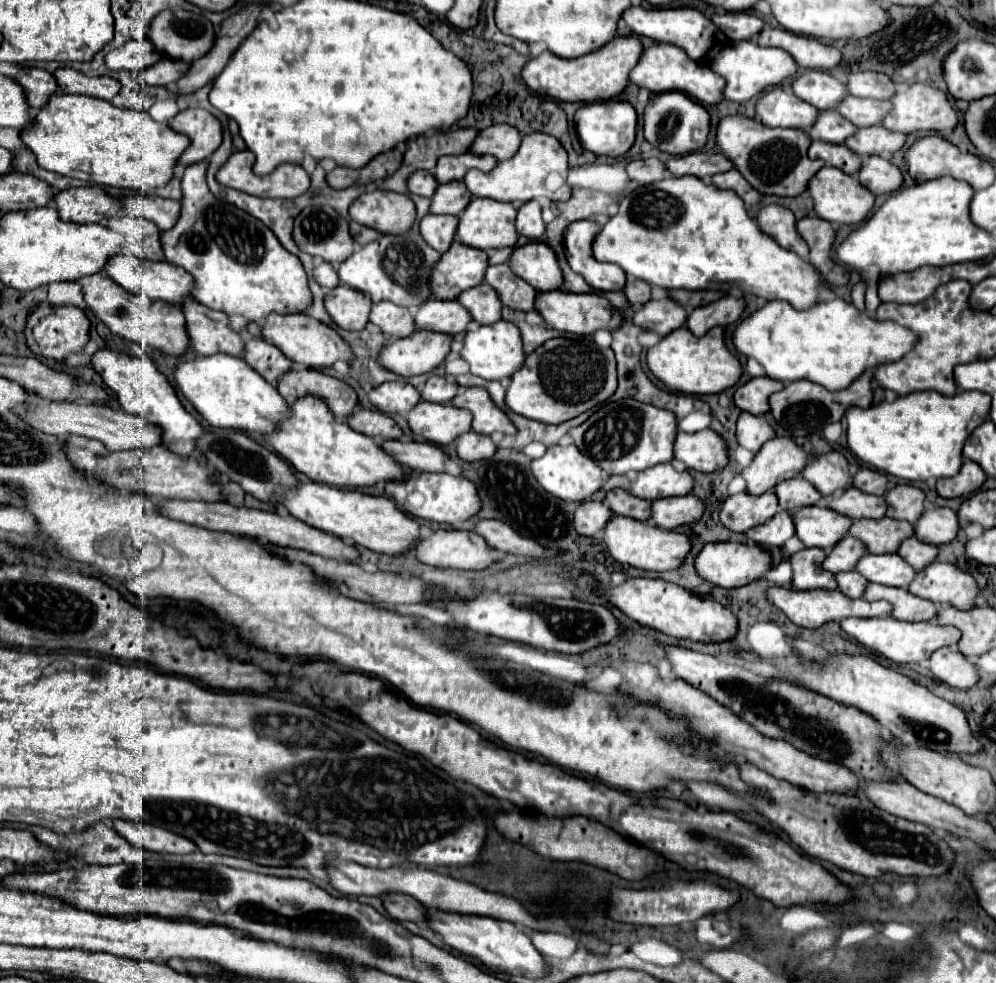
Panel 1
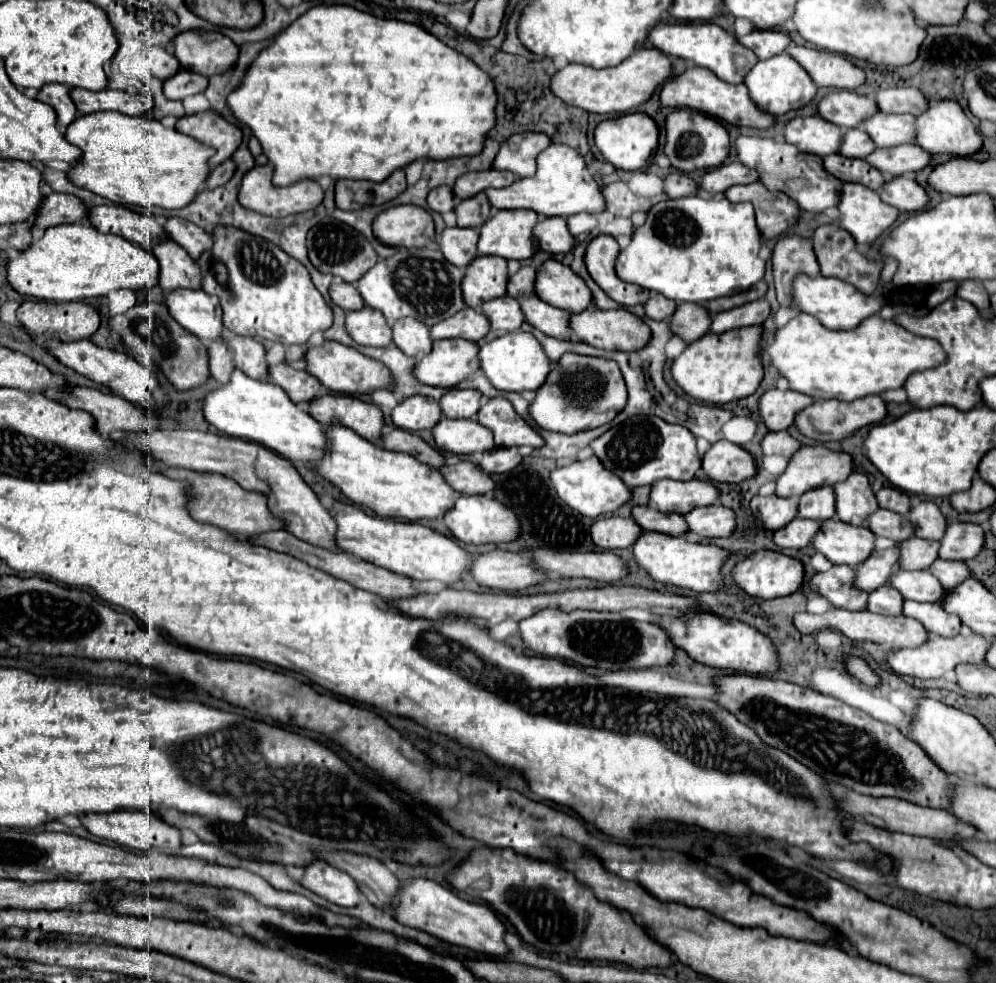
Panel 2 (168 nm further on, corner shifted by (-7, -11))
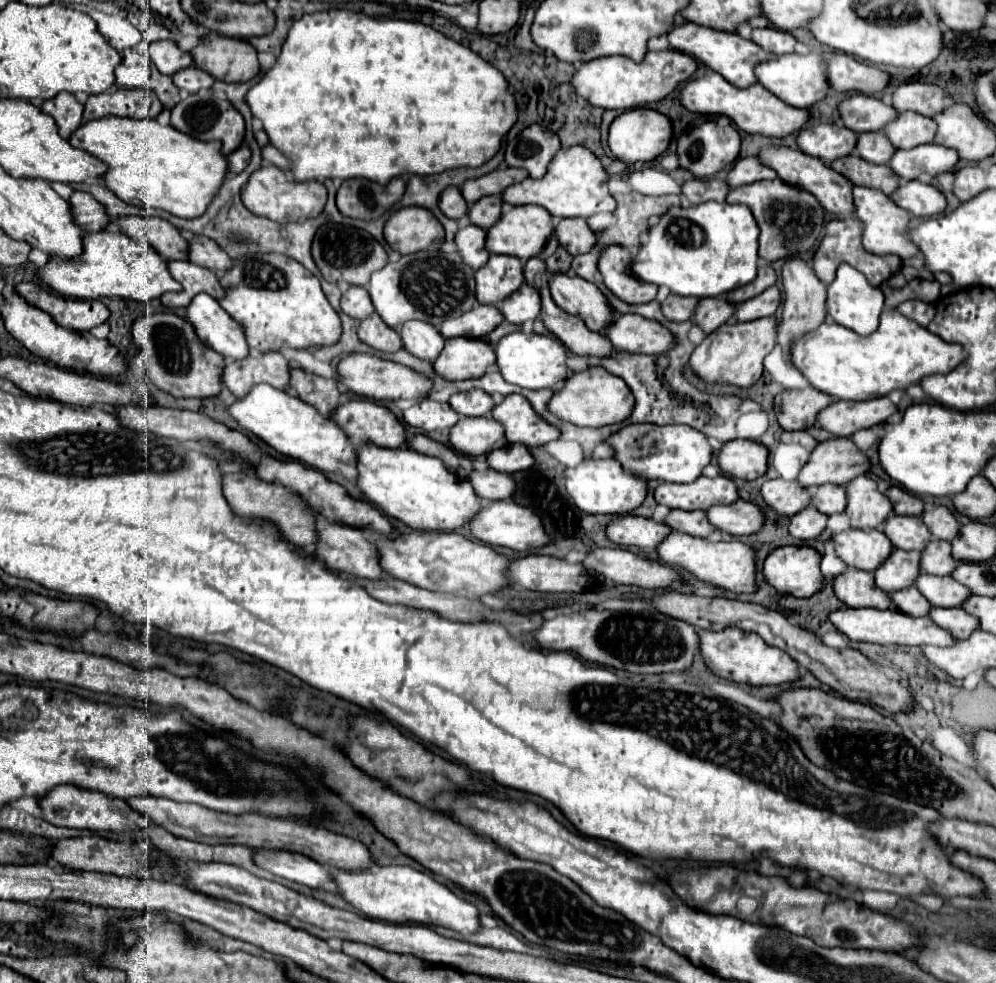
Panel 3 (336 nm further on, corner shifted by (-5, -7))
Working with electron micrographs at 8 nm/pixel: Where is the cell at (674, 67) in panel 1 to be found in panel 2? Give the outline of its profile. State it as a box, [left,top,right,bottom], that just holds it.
[660,68,776,128]

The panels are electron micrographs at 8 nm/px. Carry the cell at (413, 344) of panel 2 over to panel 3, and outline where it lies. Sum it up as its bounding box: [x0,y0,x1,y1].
[400,320,446,362]

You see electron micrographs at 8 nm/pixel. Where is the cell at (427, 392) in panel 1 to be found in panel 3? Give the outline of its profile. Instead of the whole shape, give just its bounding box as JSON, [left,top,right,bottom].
[448,388,494,416]

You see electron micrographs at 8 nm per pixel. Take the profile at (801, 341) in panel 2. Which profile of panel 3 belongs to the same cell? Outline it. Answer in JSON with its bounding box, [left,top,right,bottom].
[790,310,964,400]

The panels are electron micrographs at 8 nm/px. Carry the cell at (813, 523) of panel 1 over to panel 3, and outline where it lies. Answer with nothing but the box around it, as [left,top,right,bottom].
[830,528,894,572]

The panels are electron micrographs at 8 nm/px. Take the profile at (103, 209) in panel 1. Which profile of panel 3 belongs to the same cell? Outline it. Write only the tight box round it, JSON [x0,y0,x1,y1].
[114,216,188,260]

